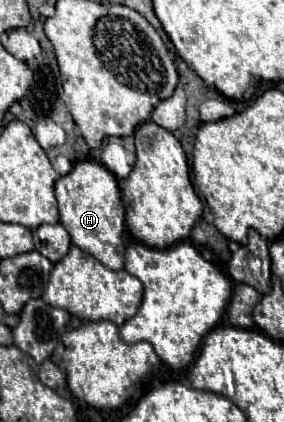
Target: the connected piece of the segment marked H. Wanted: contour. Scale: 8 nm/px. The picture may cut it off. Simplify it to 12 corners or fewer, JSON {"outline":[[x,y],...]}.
{"outline":[[76,162],[56,188],[72,244],[124,268],[114,174]]}

